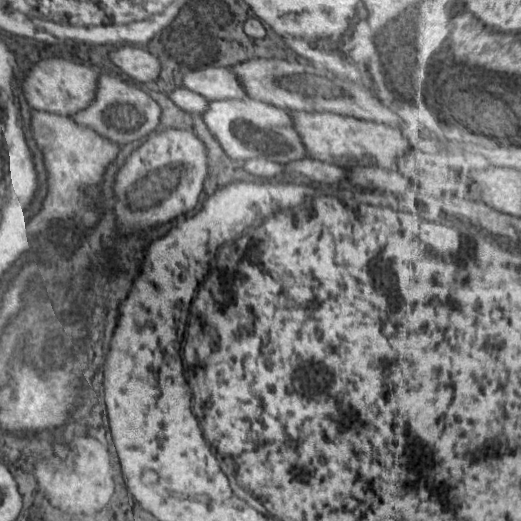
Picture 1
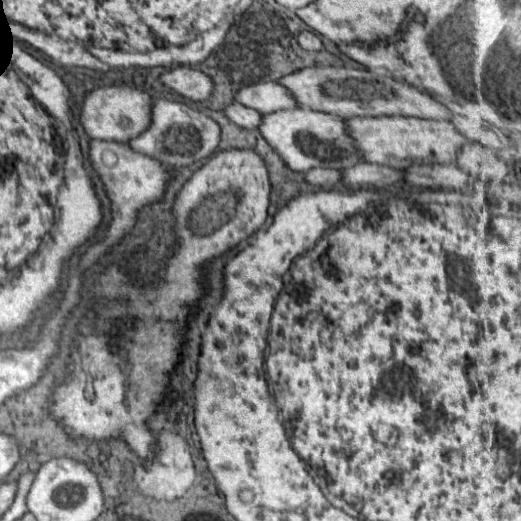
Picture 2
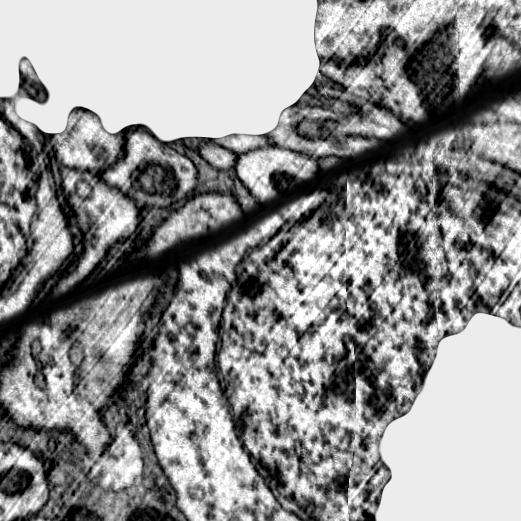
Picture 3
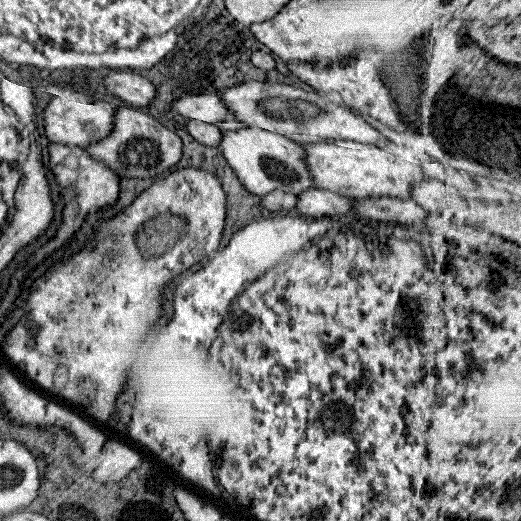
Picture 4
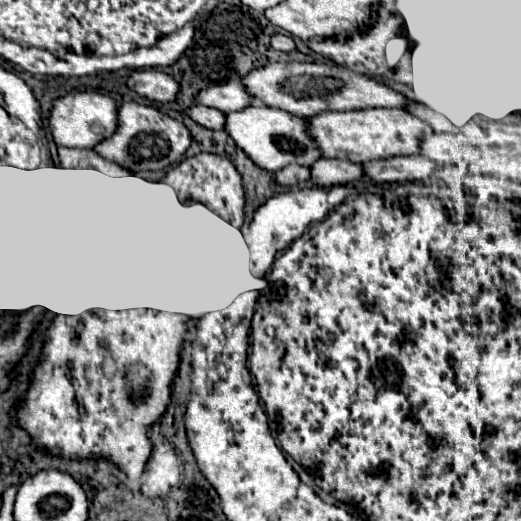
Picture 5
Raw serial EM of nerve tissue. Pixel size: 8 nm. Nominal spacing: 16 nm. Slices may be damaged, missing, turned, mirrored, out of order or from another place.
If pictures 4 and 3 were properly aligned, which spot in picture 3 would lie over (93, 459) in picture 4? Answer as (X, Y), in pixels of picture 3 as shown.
(97, 464)

